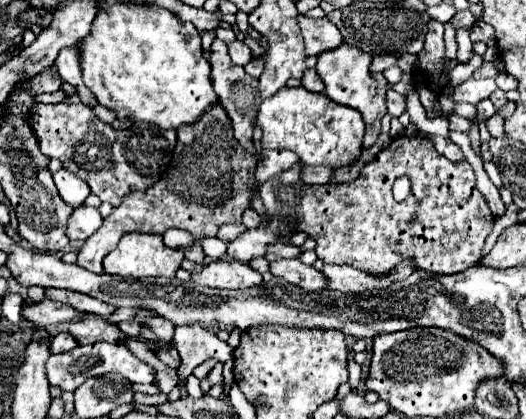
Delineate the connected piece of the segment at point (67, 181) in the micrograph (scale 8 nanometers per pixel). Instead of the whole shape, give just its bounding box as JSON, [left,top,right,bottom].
[54,168,90,208]

